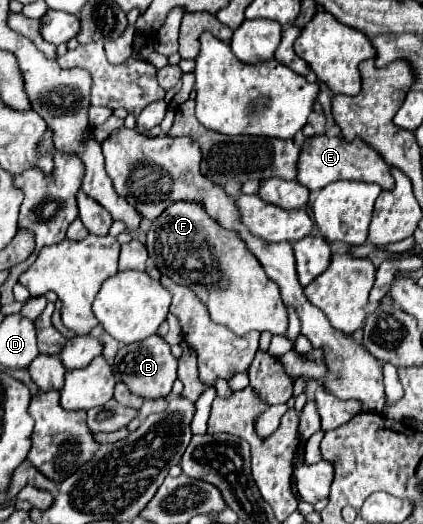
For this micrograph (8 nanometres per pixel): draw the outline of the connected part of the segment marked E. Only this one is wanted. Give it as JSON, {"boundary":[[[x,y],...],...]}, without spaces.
{"boundary":[[[314,135],[308,137],[302,145],[298,167],[296,167],[296,179],[310,189],[310,193],[320,191],[332,181],[338,179],[354,179],[354,181],[366,181],[366,183],[378,183],[382,189],[392,189],[394,179],[390,175],[390,167],[384,163],[384,159],[364,141],[354,139],[346,141],[342,137],[328,137],[328,135]]]}

